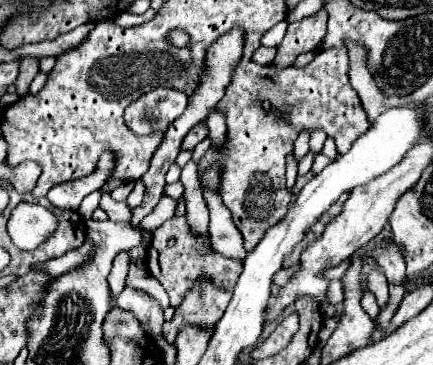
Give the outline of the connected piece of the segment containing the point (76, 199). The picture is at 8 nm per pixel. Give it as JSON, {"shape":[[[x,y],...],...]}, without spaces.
{"shape":[[[104,153],[92,175],[54,185],[50,189],[52,205],[61,209],[75,210],[75,205],[80,205],[88,194],[98,191],[110,179],[112,169],[114,169],[114,157],[110,153]]]}

